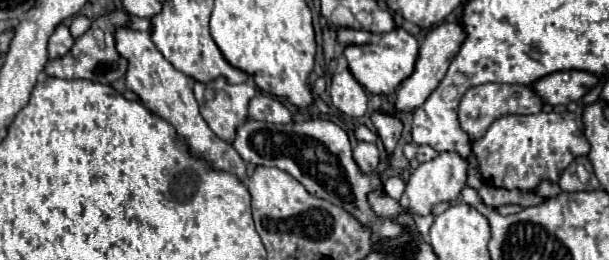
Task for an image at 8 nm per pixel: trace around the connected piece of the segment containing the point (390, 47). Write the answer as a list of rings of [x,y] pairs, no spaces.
[[[396,27],[390,33],[380,35],[378,41],[368,45],[346,45],[344,57],[348,61],[348,69],[354,75],[354,79],[368,89],[370,93],[394,93],[398,85],[412,73],[414,61],[418,57],[418,41],[404,29]]]

